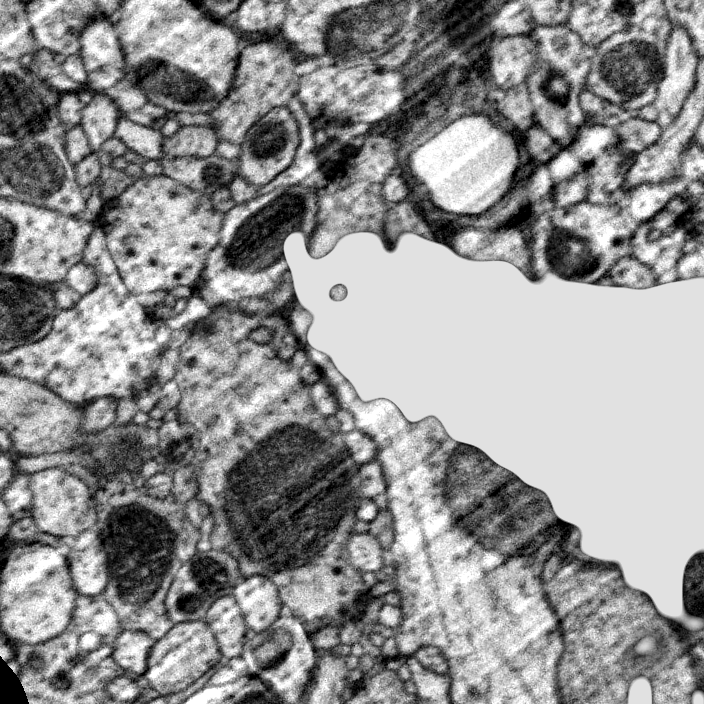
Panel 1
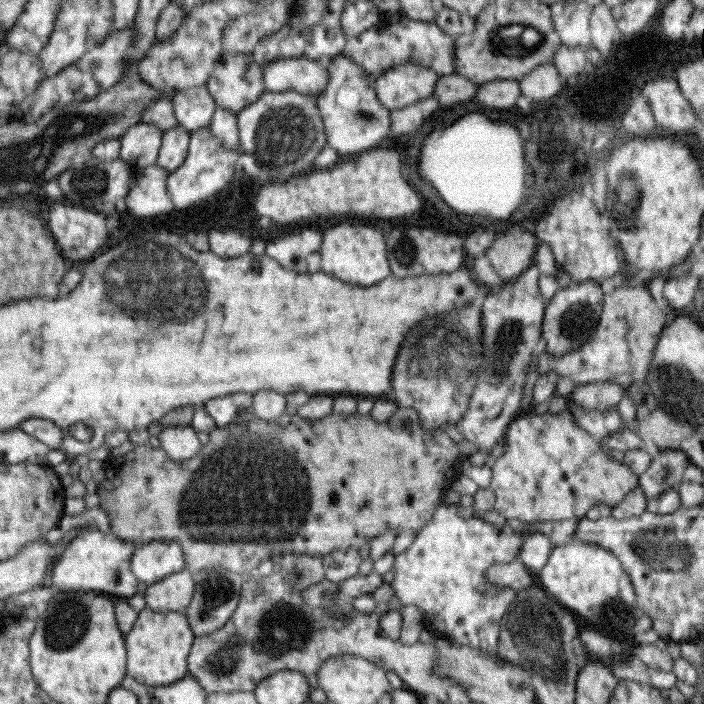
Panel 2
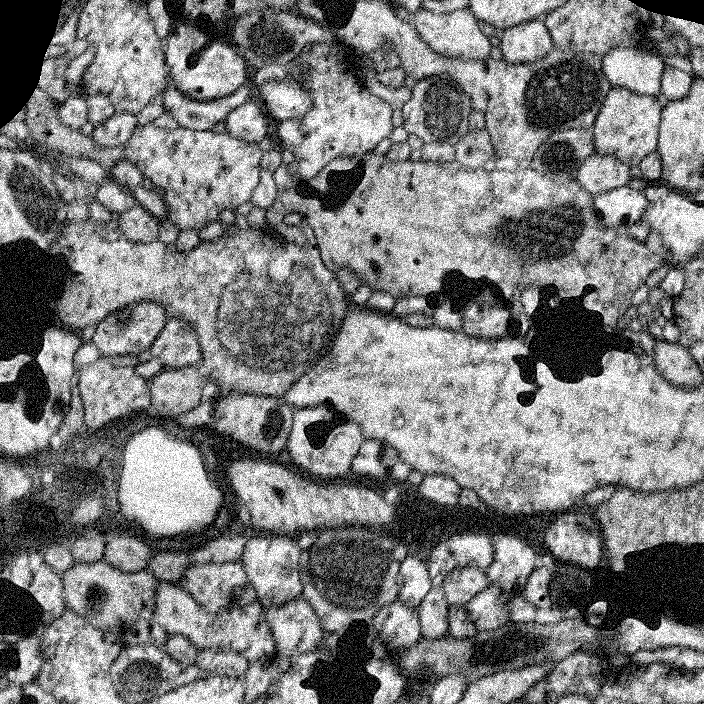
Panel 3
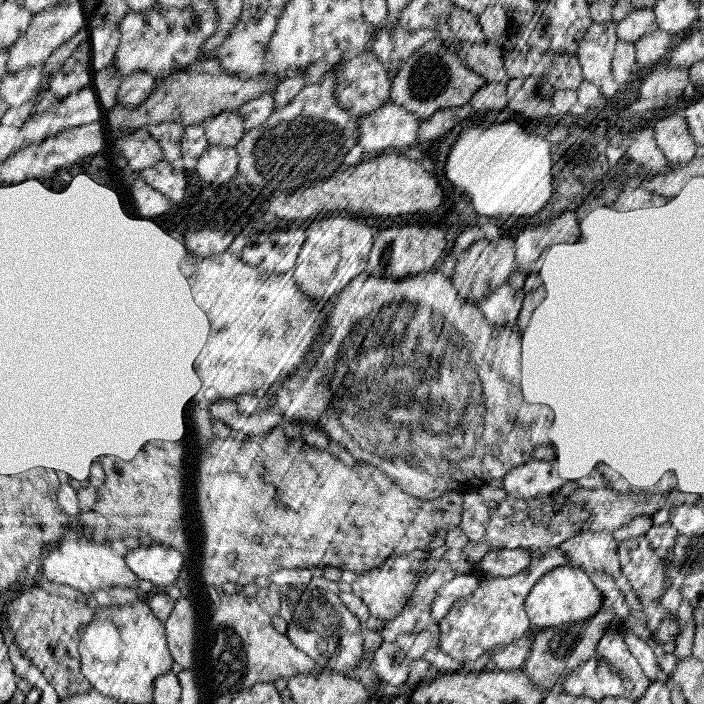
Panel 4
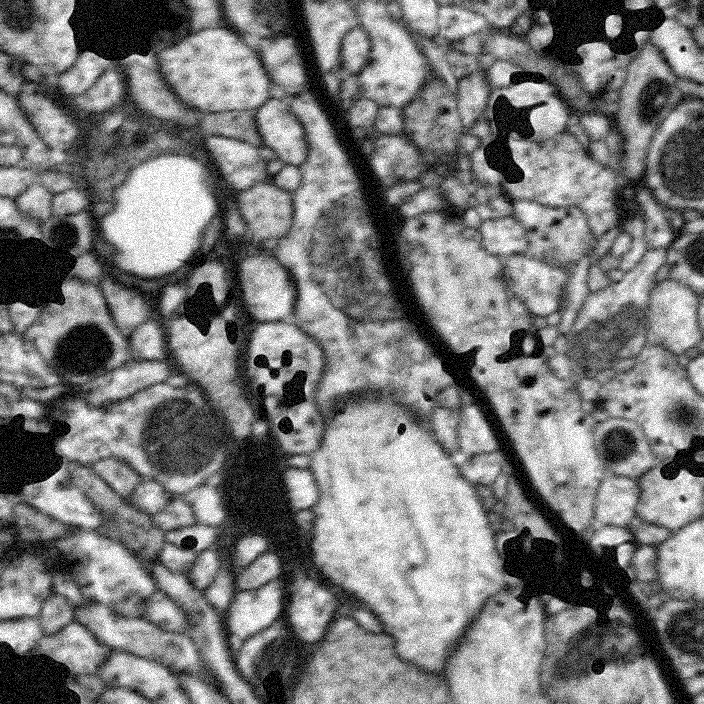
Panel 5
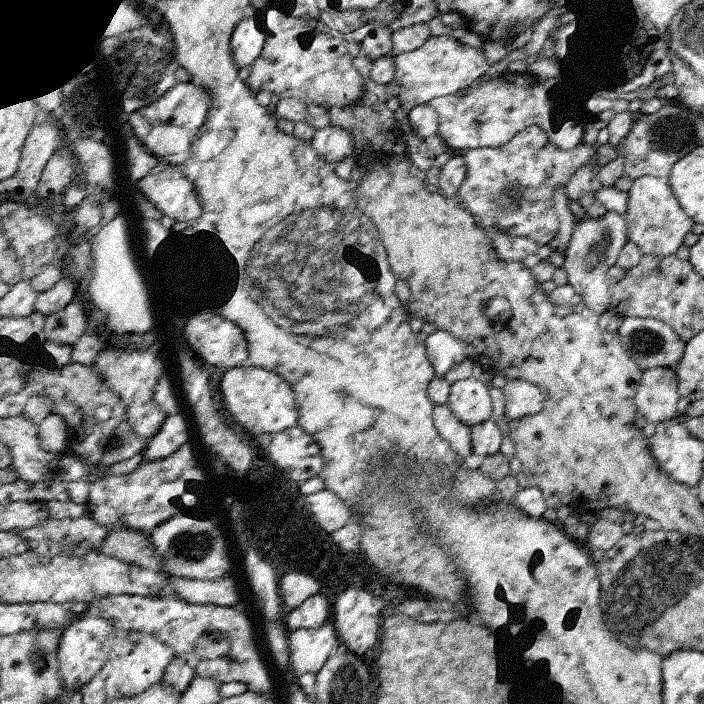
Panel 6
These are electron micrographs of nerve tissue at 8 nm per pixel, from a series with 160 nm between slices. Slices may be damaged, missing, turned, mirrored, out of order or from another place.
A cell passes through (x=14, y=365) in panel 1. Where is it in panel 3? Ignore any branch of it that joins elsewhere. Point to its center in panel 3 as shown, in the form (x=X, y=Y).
(x=344, y=119)

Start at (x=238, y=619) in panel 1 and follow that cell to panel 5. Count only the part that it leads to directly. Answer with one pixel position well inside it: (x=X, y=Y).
(x=617, y=501)

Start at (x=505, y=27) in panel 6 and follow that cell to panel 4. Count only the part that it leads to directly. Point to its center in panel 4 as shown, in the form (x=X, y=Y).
(x=615, y=673)

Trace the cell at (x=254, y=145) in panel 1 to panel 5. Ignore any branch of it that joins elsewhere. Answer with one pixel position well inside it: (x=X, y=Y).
(x=279, y=129)

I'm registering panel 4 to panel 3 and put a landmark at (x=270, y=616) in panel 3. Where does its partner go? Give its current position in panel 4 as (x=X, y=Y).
(x=369, y=77)

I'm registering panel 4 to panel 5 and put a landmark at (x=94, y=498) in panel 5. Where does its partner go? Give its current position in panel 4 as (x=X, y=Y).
(x=265, y=78)

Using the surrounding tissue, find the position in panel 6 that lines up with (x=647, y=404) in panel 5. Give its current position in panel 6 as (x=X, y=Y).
(x=651, y=296)

